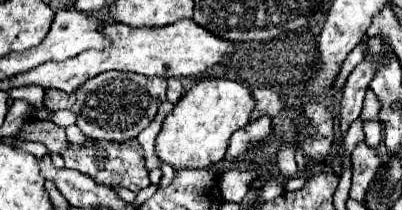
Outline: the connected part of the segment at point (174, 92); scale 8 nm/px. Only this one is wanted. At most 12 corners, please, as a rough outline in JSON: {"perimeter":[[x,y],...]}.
{"perimeter":[[168,79],[168,101],[176,103],[182,97],[182,83]]}

